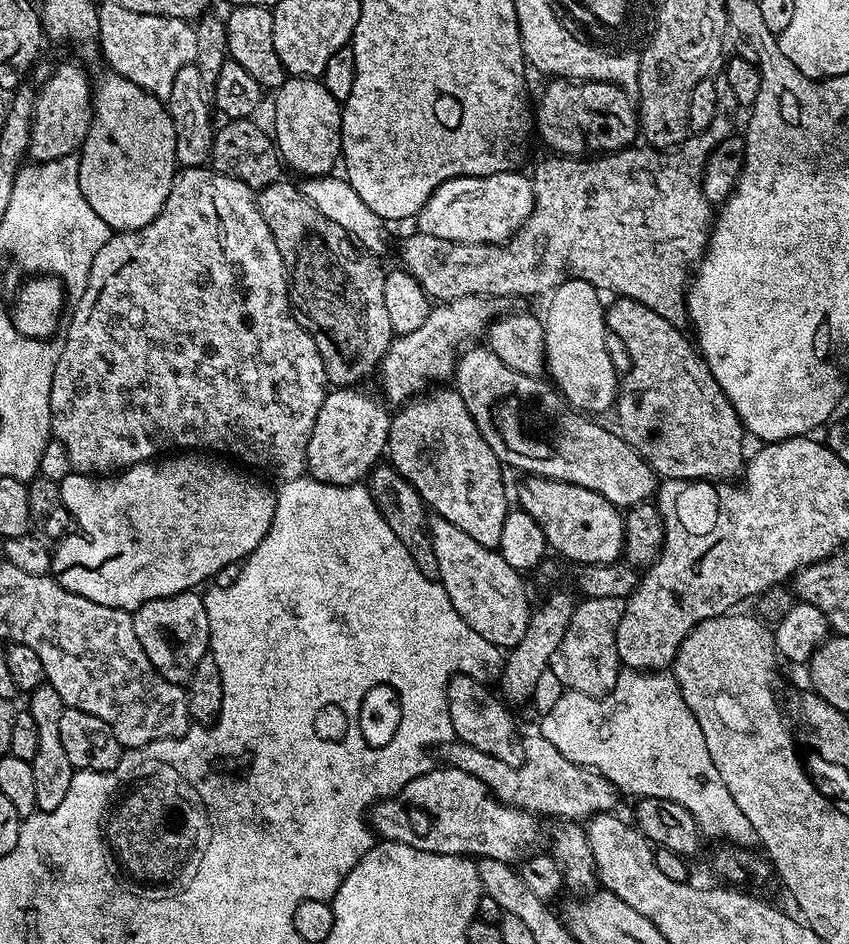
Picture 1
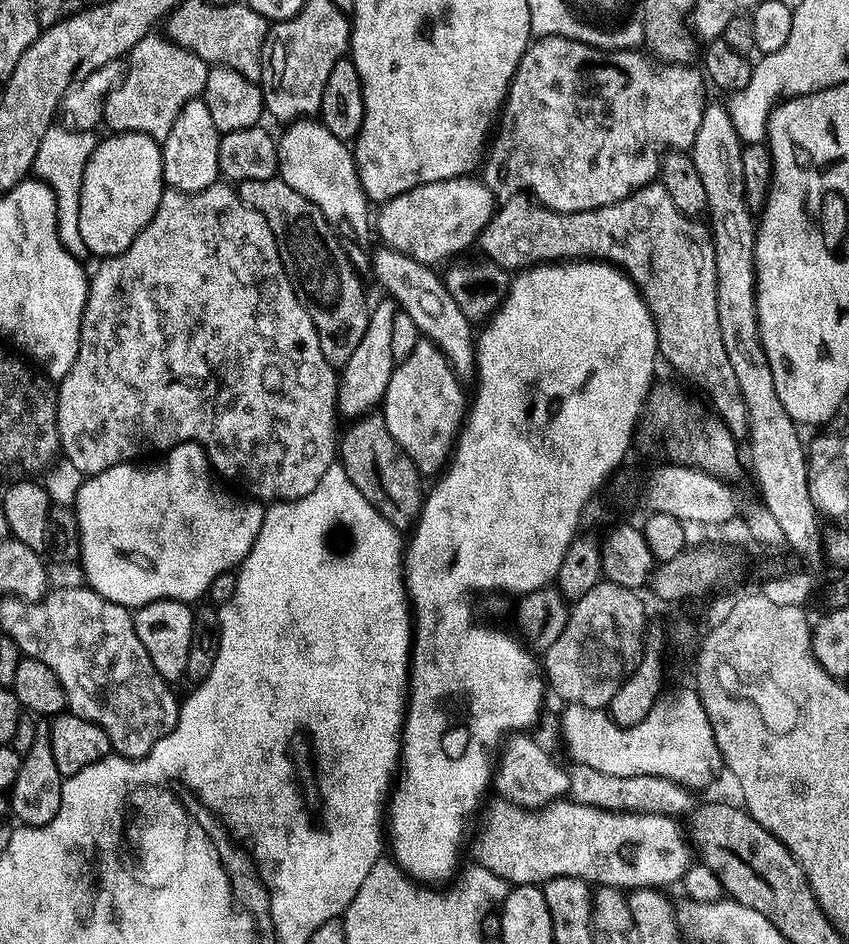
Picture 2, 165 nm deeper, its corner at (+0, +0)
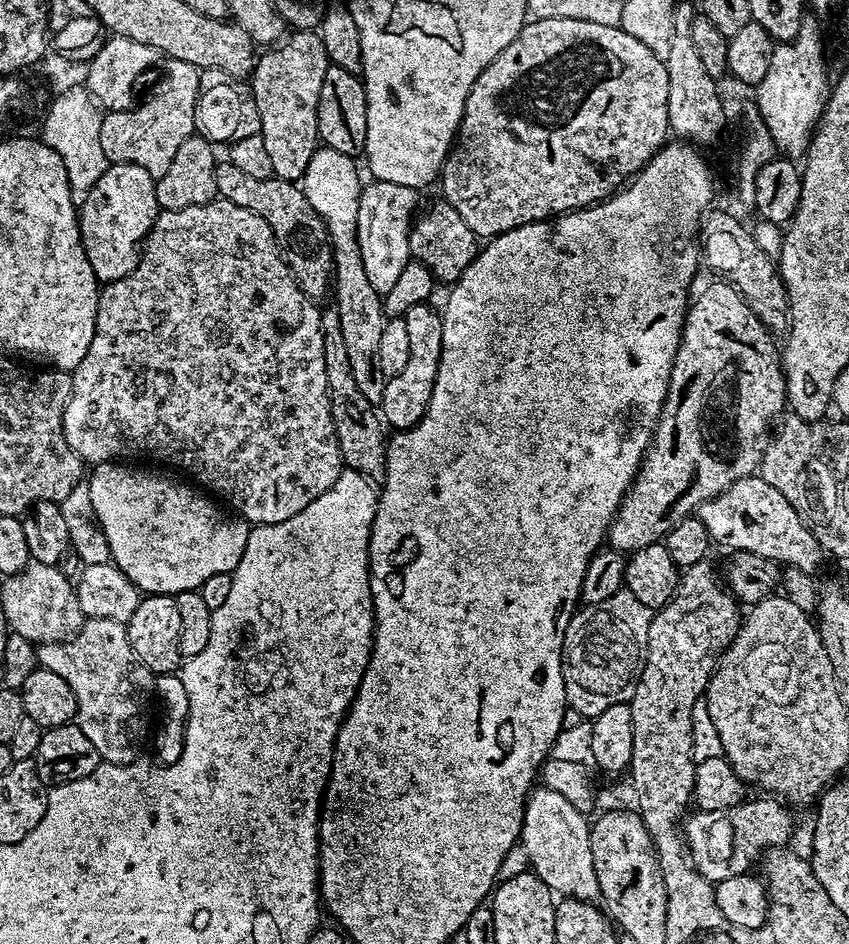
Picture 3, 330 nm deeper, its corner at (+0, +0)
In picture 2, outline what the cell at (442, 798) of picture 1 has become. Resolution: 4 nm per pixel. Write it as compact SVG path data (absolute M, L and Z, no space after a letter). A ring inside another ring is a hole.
M496 798L483 809L482 819L470 840L475 863L506 878L509 885L535 884L543 886L550 878L582 878L589 885L602 888L635 890L637 888L667 889L667 884L679 885L686 870L694 862L694 849L679 819L662 814L611 812L580 804L571 798L553 800L544 808L519 808L511 801Z

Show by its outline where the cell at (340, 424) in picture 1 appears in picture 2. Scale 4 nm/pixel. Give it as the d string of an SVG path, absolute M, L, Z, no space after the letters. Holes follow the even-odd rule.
M391 298L383 299L371 305L366 334L362 334L362 342L358 342L358 350L354 350L354 354L350 354L344 367L339 369L336 407L341 417L364 417L373 410L379 409L386 394L386 386L390 382L392 369L398 363L390 346L398 305Z

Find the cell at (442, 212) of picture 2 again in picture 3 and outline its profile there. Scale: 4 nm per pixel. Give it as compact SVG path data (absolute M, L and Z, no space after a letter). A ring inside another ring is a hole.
M372 180L363 185L358 206L359 246L362 250L362 264L366 266L366 276L378 293L393 289L394 282L398 282L398 274L402 274L410 259L408 236L417 215L416 196L417 189L397 186L394 182Z

